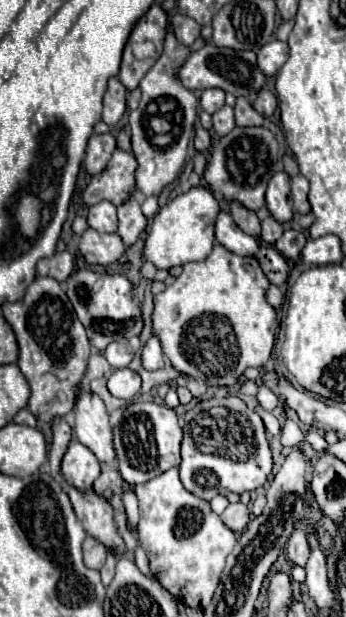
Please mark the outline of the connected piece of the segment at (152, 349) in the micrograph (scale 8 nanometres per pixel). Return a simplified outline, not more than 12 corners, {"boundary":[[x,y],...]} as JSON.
{"boundary":[[158,337],[144,345],[142,363],[150,371],[164,367]]}

